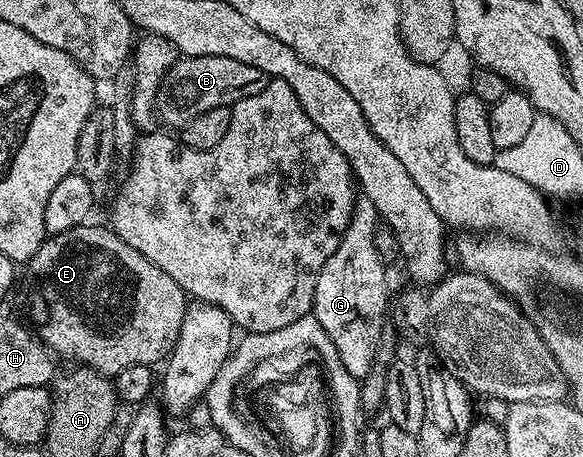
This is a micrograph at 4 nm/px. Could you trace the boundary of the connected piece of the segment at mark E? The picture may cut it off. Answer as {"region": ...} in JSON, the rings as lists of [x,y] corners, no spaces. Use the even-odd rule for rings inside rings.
{"region":[[[85,223],[74,227],[70,231],[45,236],[44,242],[38,247],[38,251],[26,263],[26,269],[32,276],[32,294],[28,297],[28,313],[32,316],[33,322],[31,321],[31,324],[34,326],[34,332],[43,341],[44,346],[57,358],[65,357],[66,360],[72,361],[68,363],[93,369],[96,373],[114,375],[118,371],[126,371],[126,367],[155,366],[157,363],[163,362],[172,352],[172,347],[176,344],[178,335],[182,331],[182,319],[188,310],[189,298],[186,296],[184,289],[178,287],[178,283],[174,283],[174,279],[170,279],[170,275],[166,275],[166,271],[162,271],[162,267],[150,263],[150,259],[146,259],[146,255],[134,251],[134,247],[130,247],[130,243],[122,240],[119,235],[112,232],[111,228],[104,226],[103,229],[100,225],[92,224]]]}

